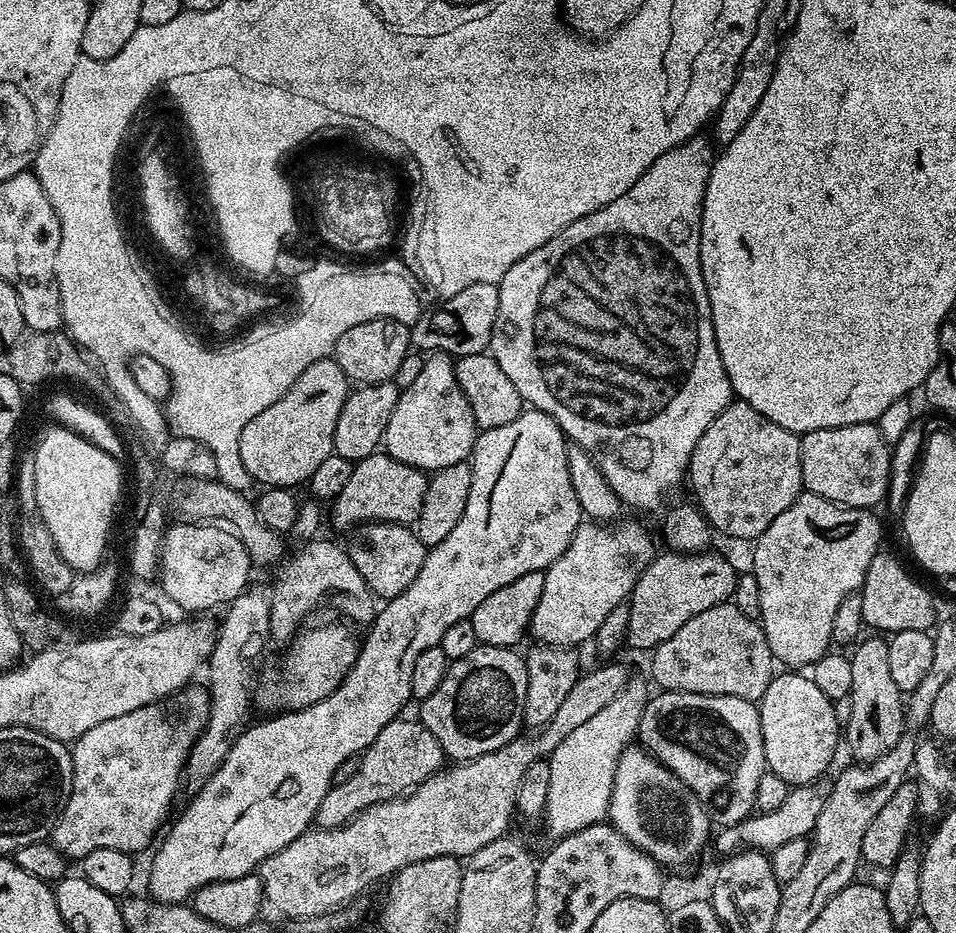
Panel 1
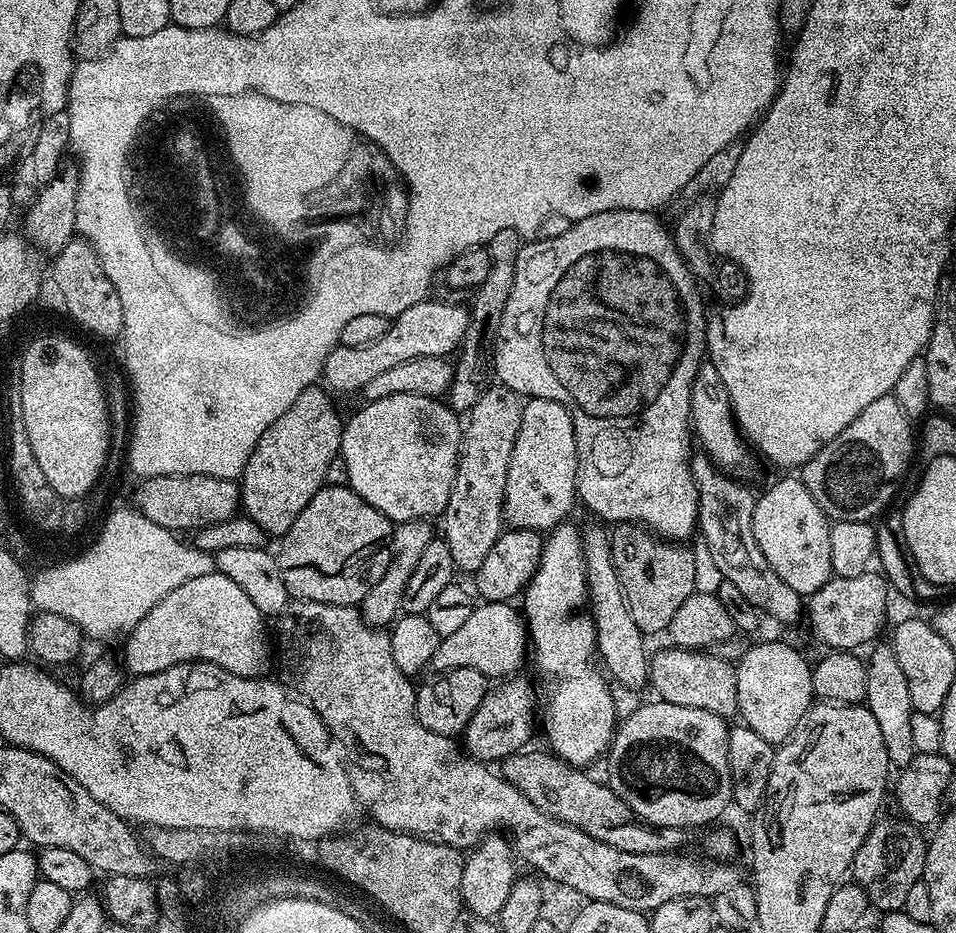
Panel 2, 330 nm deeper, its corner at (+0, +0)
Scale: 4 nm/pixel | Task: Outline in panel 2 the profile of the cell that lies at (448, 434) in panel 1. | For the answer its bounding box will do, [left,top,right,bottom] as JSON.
[340,394,461,522]

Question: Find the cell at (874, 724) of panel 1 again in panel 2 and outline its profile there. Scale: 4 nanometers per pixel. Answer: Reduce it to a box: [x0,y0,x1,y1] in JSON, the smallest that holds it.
[850,818,928,914]

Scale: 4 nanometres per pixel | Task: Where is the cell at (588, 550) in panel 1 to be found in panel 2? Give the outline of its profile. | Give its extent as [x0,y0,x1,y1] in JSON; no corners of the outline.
[430,600,530,678]

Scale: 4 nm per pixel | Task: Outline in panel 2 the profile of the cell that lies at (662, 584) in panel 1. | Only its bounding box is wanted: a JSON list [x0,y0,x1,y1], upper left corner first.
[462,678,538,762]

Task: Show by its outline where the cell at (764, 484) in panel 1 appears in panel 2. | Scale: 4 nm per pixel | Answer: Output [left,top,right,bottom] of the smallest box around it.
[690,362,757,478]

